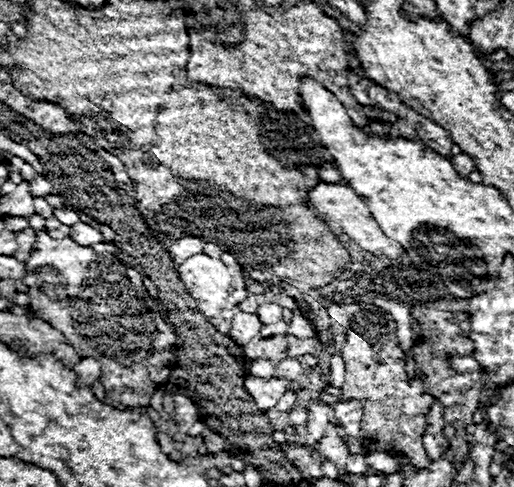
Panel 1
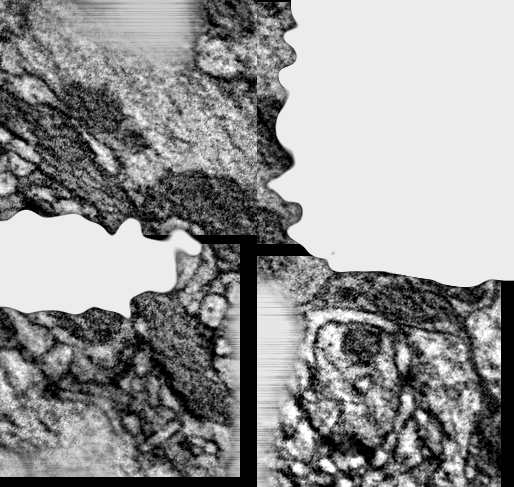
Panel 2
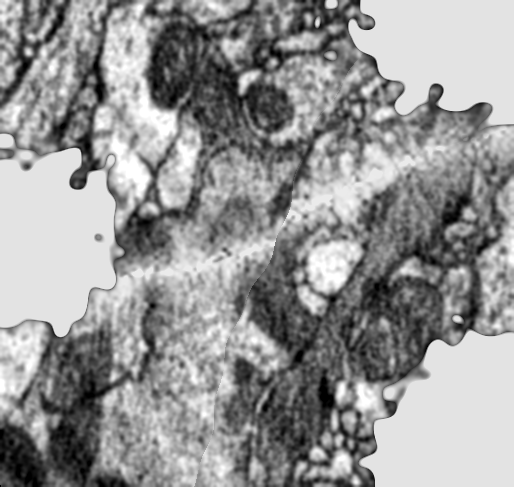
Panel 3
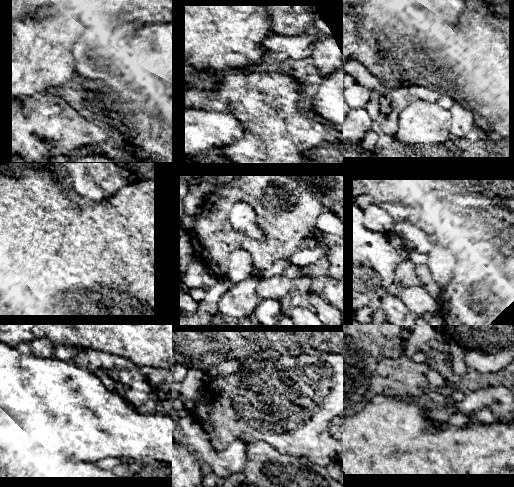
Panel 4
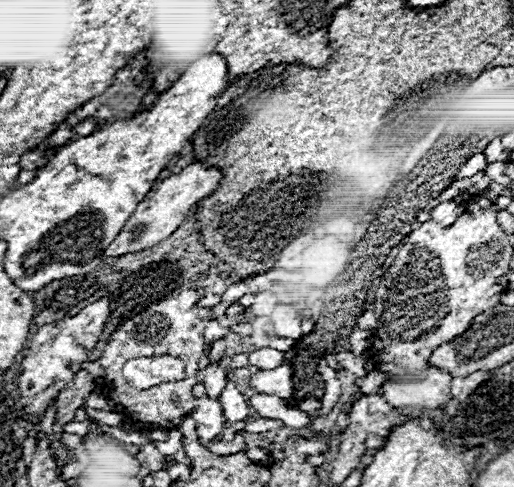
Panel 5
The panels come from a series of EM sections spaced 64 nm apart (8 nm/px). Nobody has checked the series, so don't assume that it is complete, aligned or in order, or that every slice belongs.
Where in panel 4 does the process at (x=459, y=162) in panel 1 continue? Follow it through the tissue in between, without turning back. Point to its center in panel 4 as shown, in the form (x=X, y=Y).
(x=44, y=347)

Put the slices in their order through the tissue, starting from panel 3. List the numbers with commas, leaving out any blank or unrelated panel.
3, 1, 2, 4, 5

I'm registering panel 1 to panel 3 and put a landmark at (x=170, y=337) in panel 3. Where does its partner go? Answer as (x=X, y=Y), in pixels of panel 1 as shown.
(x=211, y=115)

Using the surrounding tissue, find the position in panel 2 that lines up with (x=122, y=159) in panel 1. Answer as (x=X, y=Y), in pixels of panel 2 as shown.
(x=109, y=142)

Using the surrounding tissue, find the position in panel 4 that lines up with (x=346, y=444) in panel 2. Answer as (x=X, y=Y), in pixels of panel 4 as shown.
(x=202, y=263)

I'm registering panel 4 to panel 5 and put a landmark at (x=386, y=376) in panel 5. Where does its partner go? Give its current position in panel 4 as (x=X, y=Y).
(x=202, y=415)

